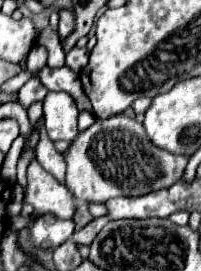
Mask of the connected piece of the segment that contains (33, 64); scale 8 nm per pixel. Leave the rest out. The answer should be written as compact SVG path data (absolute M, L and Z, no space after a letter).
M36 44L36 46L30 50L30 54L28 54L26 70L28 70L28 72L38 72L38 70L46 64L47 57L47 49L43 45Z

